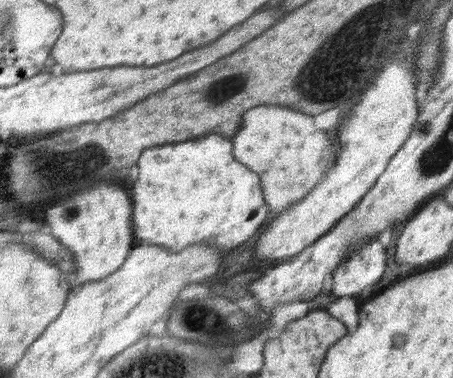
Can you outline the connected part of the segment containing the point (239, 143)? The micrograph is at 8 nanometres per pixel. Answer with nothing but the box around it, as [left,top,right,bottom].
[232,106,332,213]

